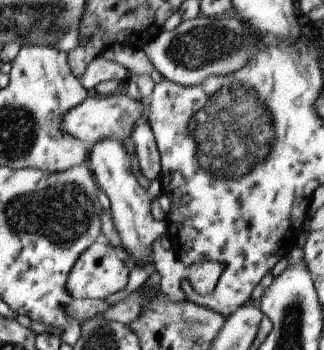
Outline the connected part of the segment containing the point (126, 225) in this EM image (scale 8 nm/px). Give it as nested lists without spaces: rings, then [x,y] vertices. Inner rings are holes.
[[[103,140],[89,147],[87,164],[94,174],[94,180],[101,187],[110,200],[110,213],[113,226],[121,238],[122,253],[133,258],[134,266],[145,267],[152,261],[153,244],[168,232],[166,220],[155,220],[151,213],[151,203],[162,196],[162,184],[152,182],[146,189],[139,184],[131,170],[131,158],[122,142],[117,140]]]

